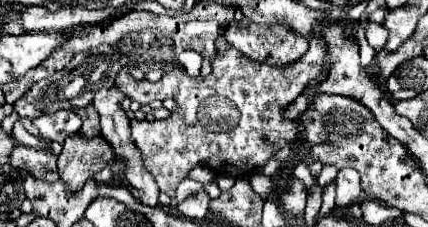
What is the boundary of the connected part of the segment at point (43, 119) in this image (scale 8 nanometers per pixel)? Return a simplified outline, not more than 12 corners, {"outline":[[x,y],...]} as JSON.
{"outline":[[69,109],[35,117],[41,137],[63,143],[81,129]]}

